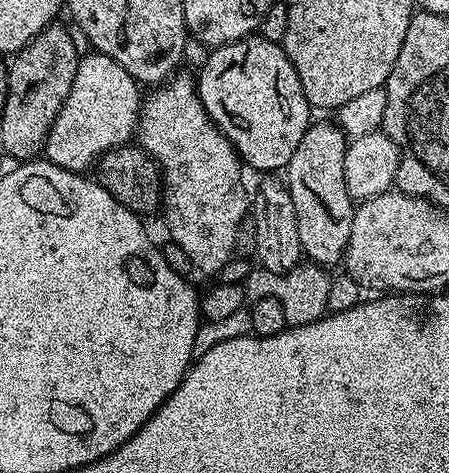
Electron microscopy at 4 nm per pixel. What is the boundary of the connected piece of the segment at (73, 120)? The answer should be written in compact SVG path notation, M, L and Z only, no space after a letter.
M87 53L78 61L72 89L52 125L44 148L45 162L86 173L113 147L129 144L138 130L140 84L112 57Z

